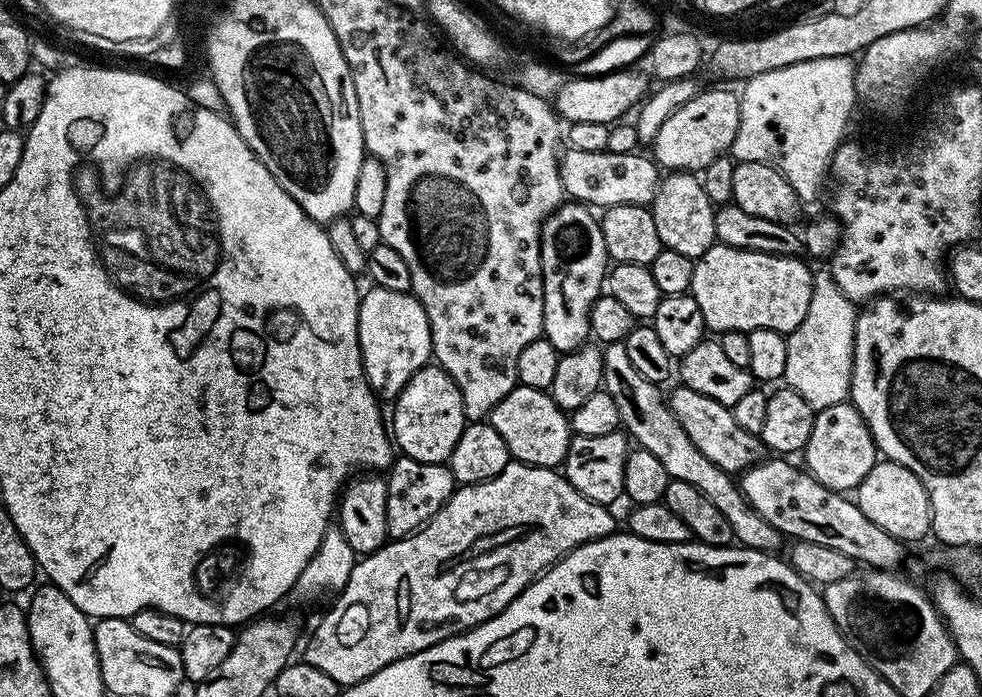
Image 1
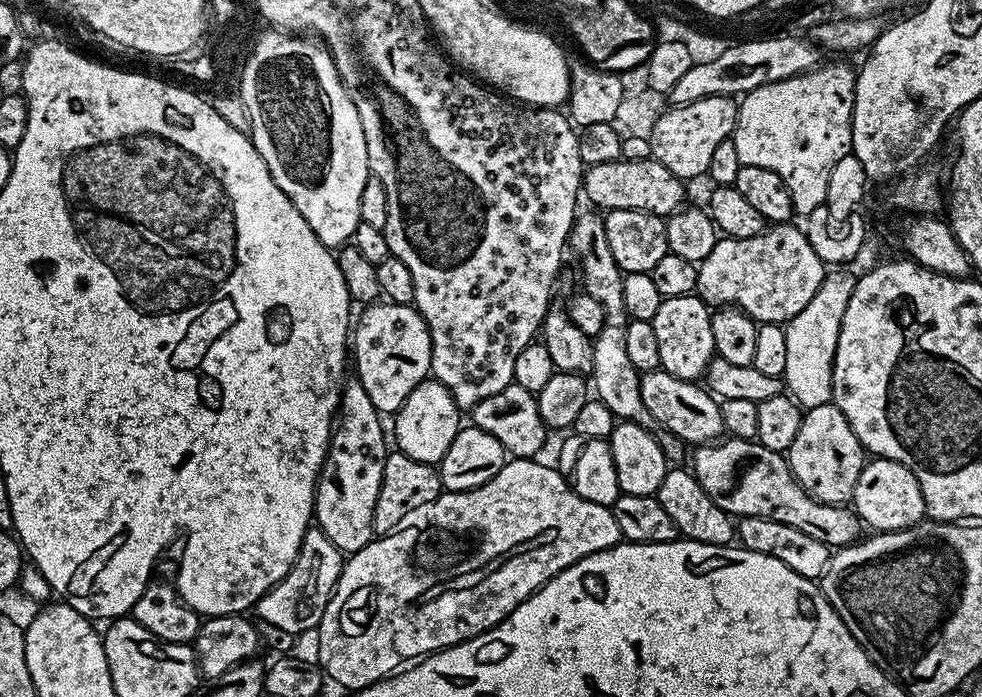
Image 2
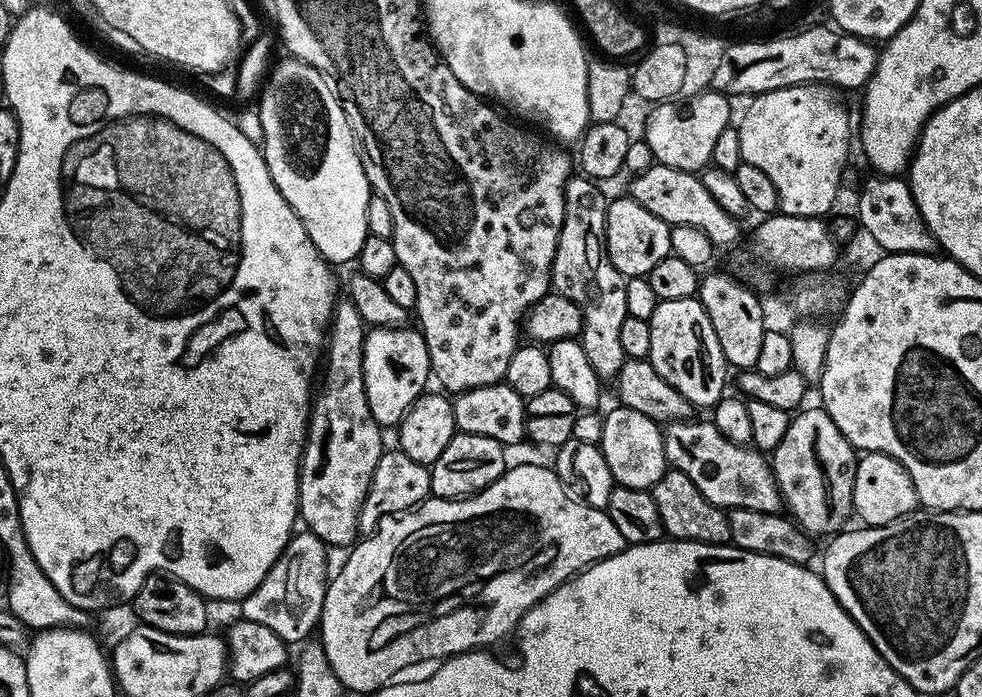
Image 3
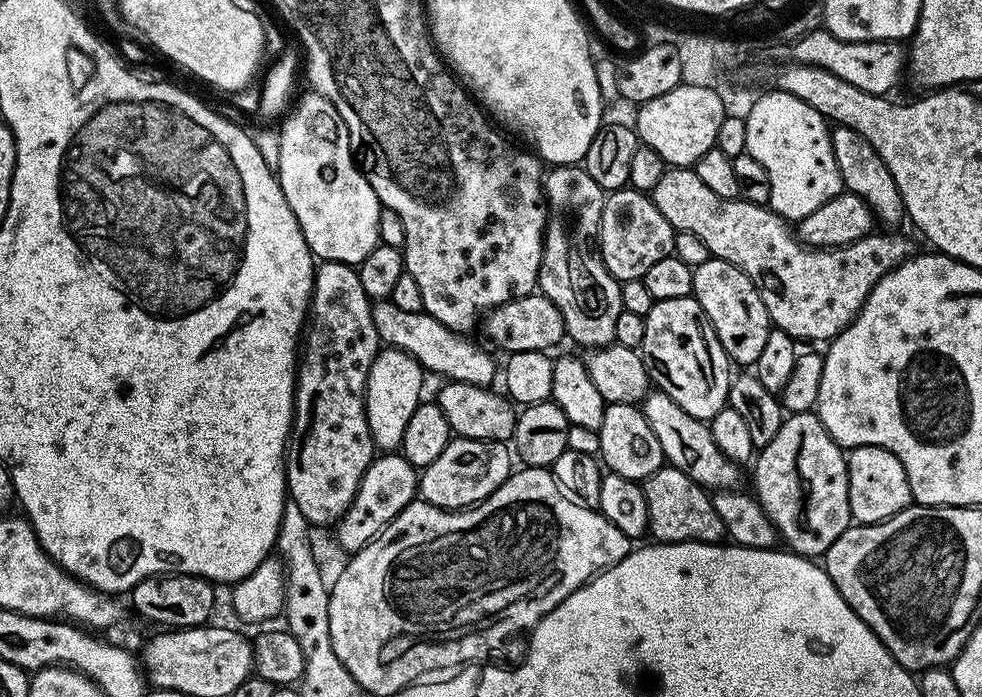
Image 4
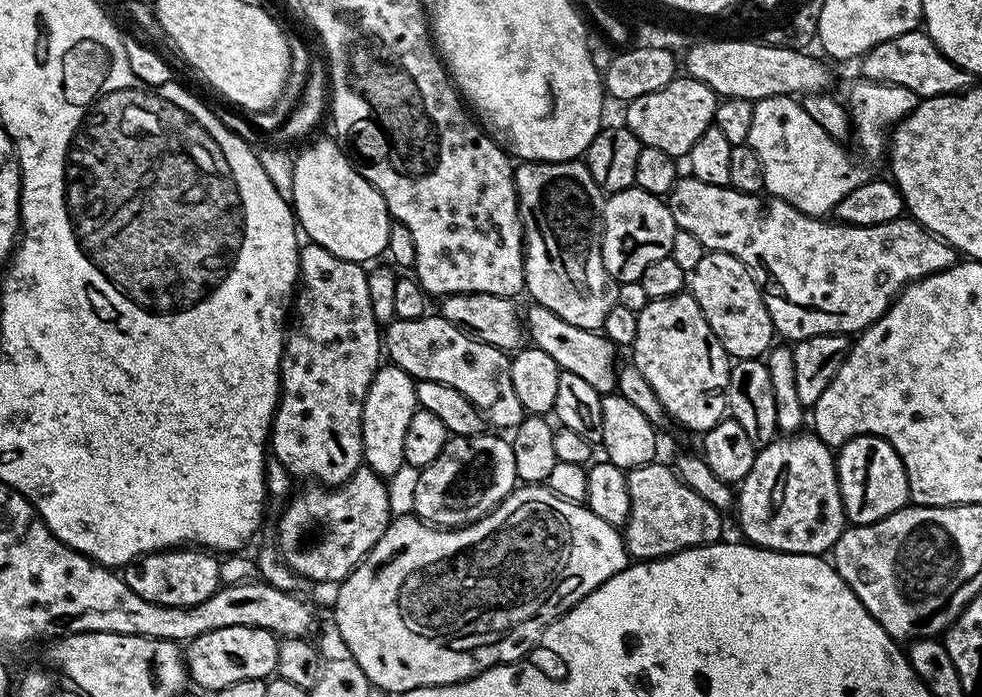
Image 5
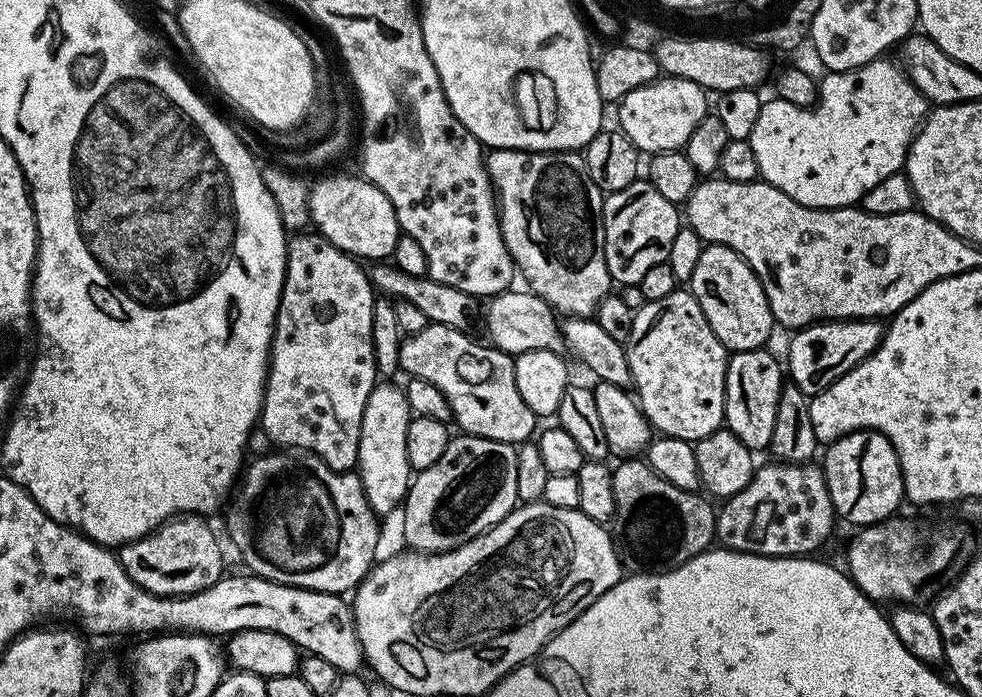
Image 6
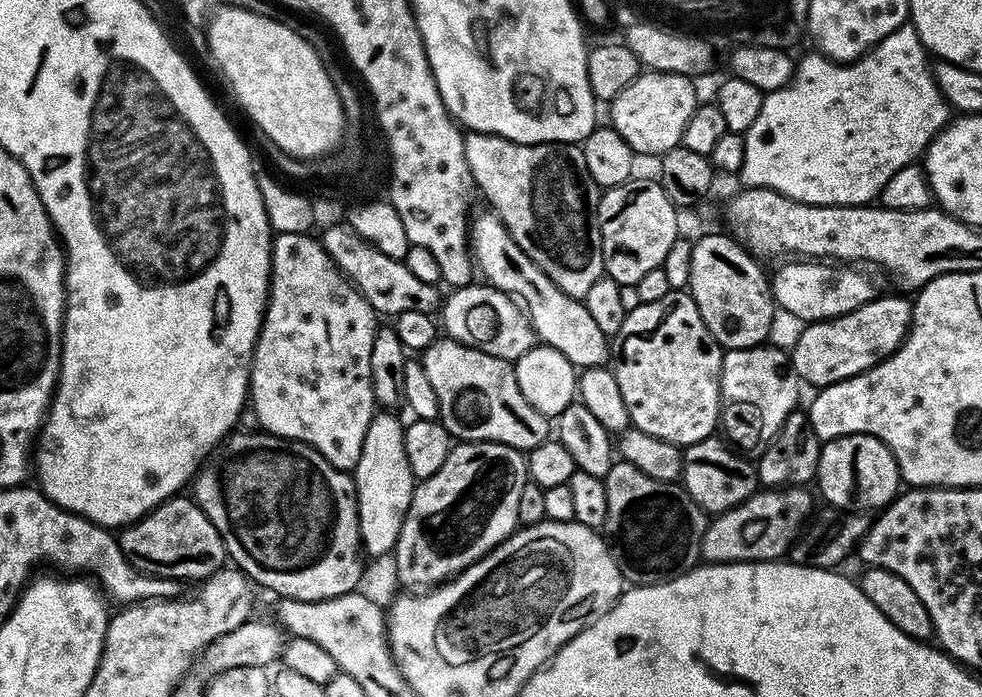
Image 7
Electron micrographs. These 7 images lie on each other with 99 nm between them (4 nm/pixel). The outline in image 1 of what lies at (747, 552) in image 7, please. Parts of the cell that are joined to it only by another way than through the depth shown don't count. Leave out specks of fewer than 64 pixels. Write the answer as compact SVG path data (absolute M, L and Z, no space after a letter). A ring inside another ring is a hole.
M850 402L827 406L827 408L816 412L814 418L814 430L810 430L810 442L806 442L802 453L803 467L822 486L826 486L832 492L851 493L859 488L860 483L870 474L870 470L878 463L876 443L858 410Z

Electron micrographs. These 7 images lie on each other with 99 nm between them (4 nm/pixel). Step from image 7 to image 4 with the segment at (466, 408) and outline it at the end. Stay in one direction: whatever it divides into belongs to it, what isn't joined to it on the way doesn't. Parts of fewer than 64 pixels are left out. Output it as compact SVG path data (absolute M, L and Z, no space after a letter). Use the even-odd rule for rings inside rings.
M376 302L372 305L374 330L378 330L381 345L397 348L416 359L421 368L429 373L437 372L445 381L457 380L463 384L491 385L492 379L498 376L498 360L484 348L479 348L467 335L453 332L442 326L428 312L410 313L391 302Z

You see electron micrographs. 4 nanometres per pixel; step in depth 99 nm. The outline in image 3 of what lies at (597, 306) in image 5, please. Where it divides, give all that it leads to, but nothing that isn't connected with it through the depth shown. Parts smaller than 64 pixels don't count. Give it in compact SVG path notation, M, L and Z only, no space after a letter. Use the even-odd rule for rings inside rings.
M583 174L569 179L564 188L564 221L552 263L553 289L573 300L584 314L582 343L590 366L601 381L615 381L625 362L622 350L622 322L626 322L626 286L628 280L608 261L604 245L604 223L610 203L599 183Z

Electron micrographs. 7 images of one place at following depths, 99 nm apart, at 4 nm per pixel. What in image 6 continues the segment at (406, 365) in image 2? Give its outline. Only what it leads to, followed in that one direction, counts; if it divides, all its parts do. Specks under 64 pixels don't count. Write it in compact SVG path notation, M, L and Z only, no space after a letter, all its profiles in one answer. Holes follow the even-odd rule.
M380 382L373 388L362 414L362 430L358 442L358 475L366 498L377 517L385 518L399 509L408 494L414 470L406 458L406 430L414 413L410 410L403 387L396 382Z

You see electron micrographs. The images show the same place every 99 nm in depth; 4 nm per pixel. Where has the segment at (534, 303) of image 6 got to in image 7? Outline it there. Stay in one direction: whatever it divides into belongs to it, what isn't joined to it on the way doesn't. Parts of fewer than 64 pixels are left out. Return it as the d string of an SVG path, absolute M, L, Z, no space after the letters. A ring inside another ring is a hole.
M473 282L464 288L451 289L443 297L438 309L438 320L447 339L457 340L509 362L522 358L522 354L538 344L534 326L523 307L508 293L500 292L484 282Z

